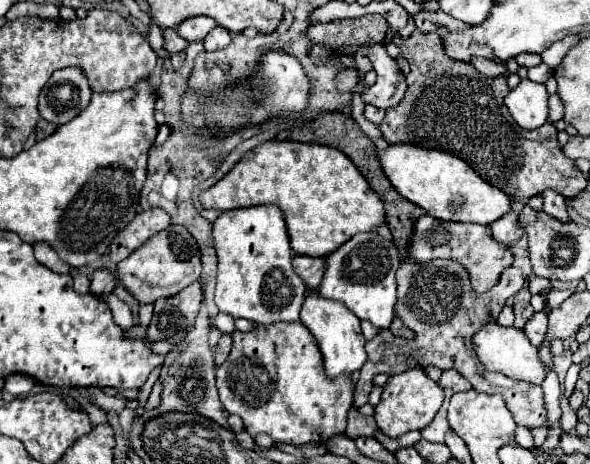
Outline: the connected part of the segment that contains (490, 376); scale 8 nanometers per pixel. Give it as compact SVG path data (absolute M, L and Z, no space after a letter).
M448 259L430 261L430 263L406 261L400 265L396 279L398 279L396 315L402 317L404 325L410 327L416 333L416 337L414 337L414 341L406 341L406 339L394 337L388 329L380 329L380 333L372 341L366 343L368 361L360 369L360 375L358 375L358 383L356 383L356 391L354 391L356 407L362 407L364 403L368 403L374 375L378 375L378 373L396 375L396 373L402 373L412 367L436 365L440 369L456 369L480 393L502 395L518 425L524 425L528 429L546 425L542 387L532 385L532 383L514 381L502 373L486 371L480 365L480 361L472 349L474 333L478 333L484 325L494 323L498 319L498 313L506 305L506 301L524 287L526 281L518 267L508 267L502 273L500 283L494 289L490 289L488 293L474 293L466 269L460 263L448 261Z

